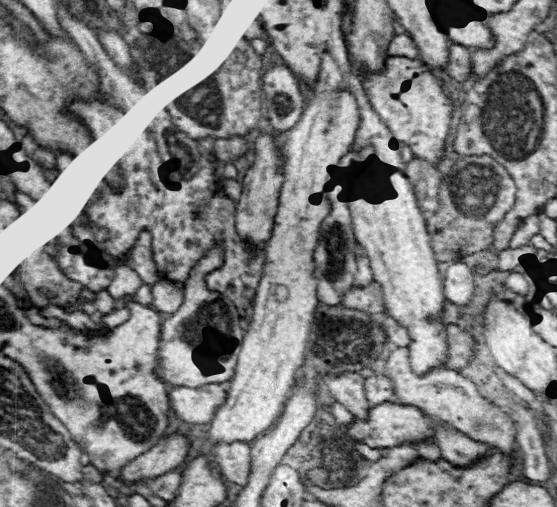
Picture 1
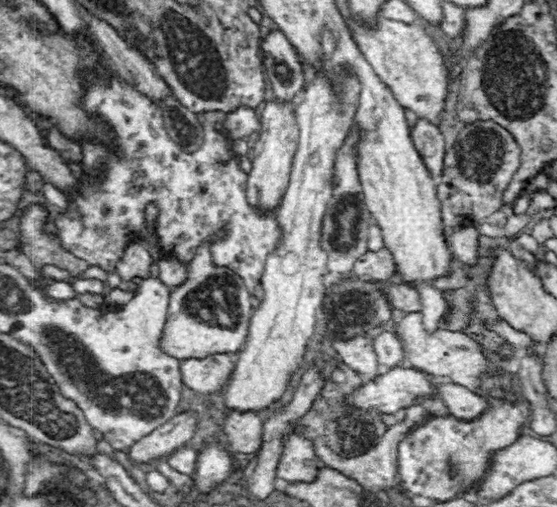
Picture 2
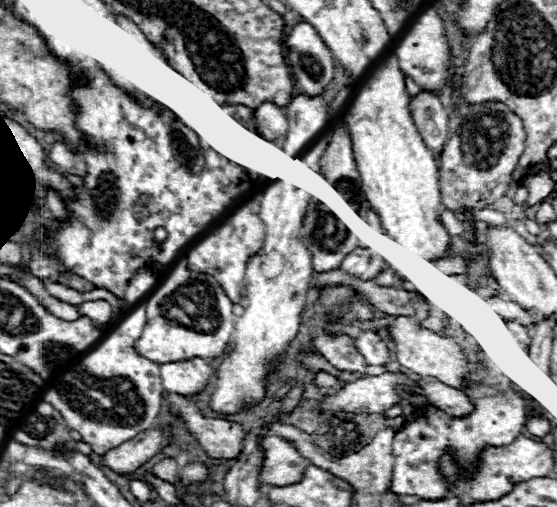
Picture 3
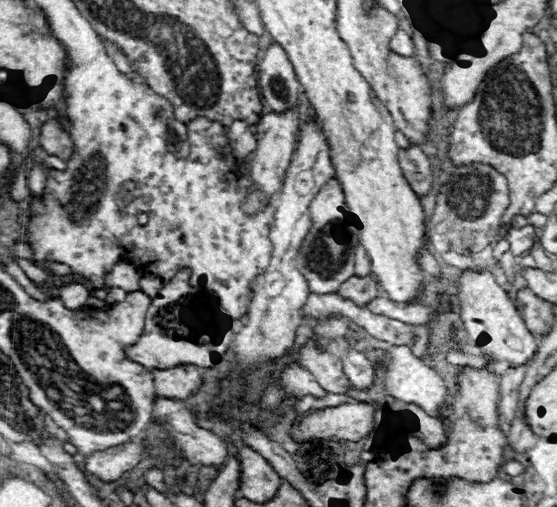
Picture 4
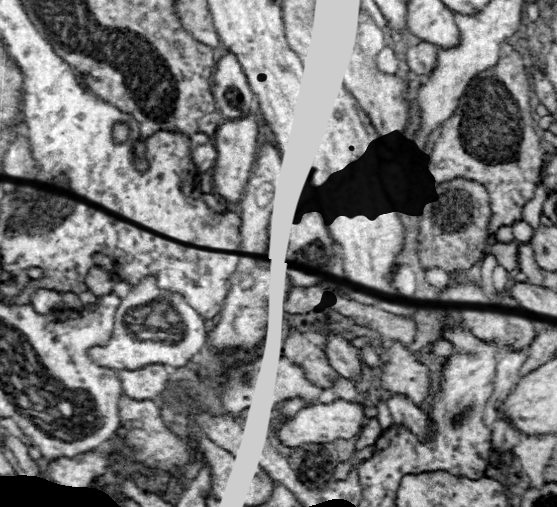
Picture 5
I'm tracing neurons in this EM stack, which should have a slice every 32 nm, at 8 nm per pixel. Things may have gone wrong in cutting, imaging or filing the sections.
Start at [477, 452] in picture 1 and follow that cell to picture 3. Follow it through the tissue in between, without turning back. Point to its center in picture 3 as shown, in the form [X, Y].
[455, 403]

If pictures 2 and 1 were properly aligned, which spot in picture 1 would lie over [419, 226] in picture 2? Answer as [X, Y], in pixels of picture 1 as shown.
[408, 259]

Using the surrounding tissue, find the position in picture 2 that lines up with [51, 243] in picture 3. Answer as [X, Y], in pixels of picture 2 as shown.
[43, 227]

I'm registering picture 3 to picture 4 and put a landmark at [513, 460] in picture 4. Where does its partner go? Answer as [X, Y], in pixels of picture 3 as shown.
[537, 421]

